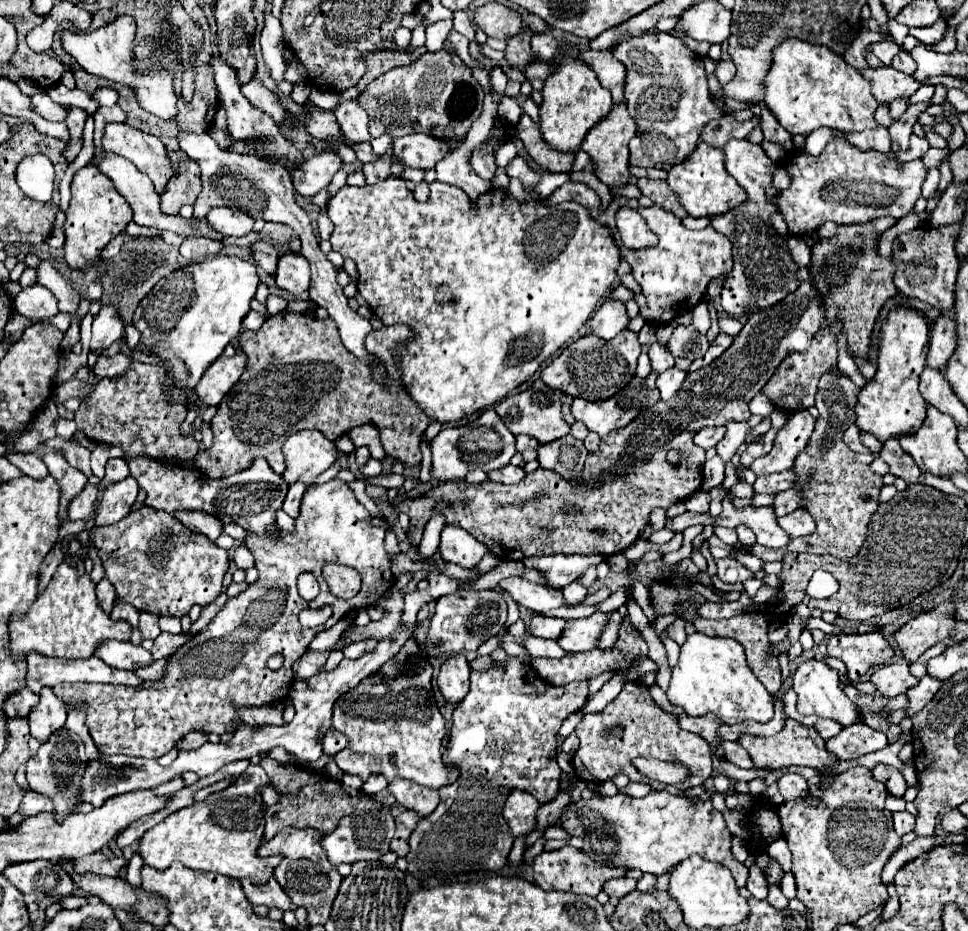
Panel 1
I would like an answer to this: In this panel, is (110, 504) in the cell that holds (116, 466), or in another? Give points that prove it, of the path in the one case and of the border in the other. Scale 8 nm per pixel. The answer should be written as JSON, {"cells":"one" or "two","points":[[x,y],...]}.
{"cells":"two","points":[[106,484],[120,482],[120,480],[125,480],[126,478],[128,478],[128,476],[131,475]]}

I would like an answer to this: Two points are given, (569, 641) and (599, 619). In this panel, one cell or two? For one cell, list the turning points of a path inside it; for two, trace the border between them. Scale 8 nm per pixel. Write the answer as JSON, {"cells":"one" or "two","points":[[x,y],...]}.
{"cells":"one","points":[[583,627]]}

